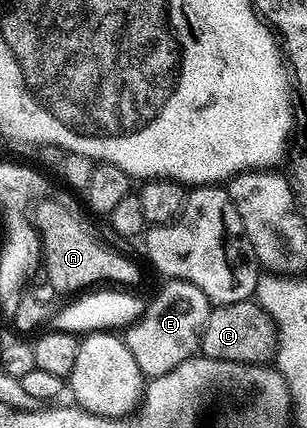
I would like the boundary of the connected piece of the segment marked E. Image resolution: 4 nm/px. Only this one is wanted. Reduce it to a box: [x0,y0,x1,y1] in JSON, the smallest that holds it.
[122,280,210,380]

